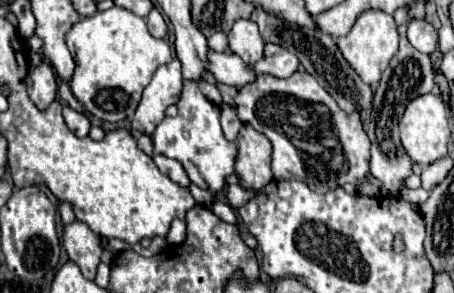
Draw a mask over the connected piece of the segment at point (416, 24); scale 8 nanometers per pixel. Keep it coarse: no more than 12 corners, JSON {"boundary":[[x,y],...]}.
{"boundary":[[426,19],[408,23],[408,41],[422,53],[438,49],[438,31]]}

